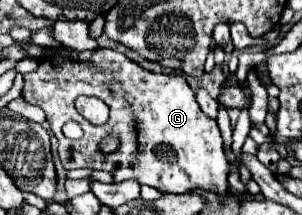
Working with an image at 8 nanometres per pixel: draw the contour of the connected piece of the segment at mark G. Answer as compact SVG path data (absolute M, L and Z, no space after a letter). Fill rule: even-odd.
M58 48L50 50L50 56L40 62L36 72L24 74L22 98L44 110L46 120L58 138L58 154L66 170L106 170L116 182L134 178L162 194L208 190L222 198L230 190L230 166L224 156L218 124L210 122L210 118L202 114L194 90L182 76L146 72L136 62L114 50L76 52ZM78 94L104 100L110 106L108 122L92 126L84 120L74 108ZM68 120L76 120L82 126L84 138L68 140L62 134L62 126ZM110 134L120 138L120 148L118 152L104 156L100 152L100 142Z

